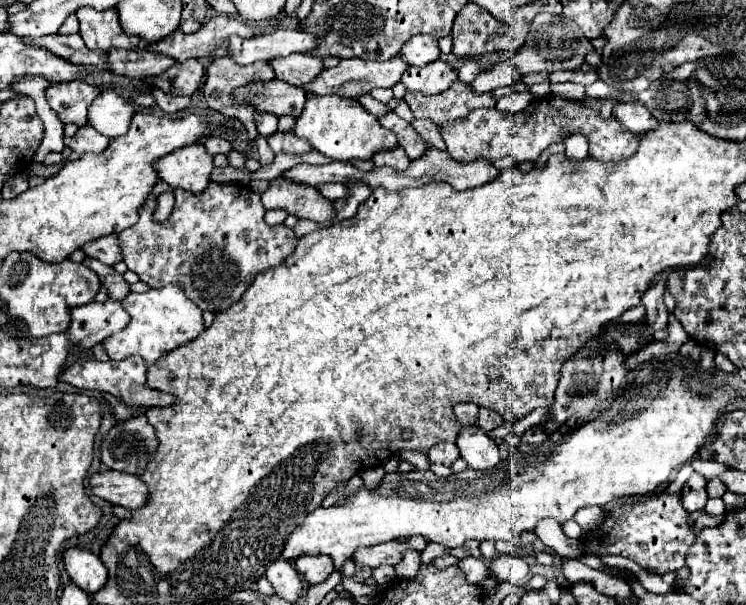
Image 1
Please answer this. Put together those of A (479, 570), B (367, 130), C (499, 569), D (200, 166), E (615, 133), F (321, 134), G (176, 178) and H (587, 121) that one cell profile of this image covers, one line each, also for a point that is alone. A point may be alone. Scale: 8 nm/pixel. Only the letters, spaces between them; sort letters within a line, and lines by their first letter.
A
B F
C
D G
E H

